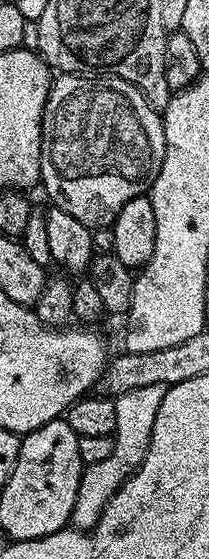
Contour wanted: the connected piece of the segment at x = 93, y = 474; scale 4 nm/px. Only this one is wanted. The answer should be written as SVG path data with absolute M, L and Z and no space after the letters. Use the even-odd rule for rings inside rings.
M151 385L135 389L132 393L122 393L115 398L116 431L112 437L114 451L110 451L110 459L102 459L102 463L87 466L80 477L78 497L74 503L71 524L77 529L90 530L96 526L106 503L126 483L128 478L146 459L146 451L150 447L150 435L154 431L154 415L164 398L165 386Z

